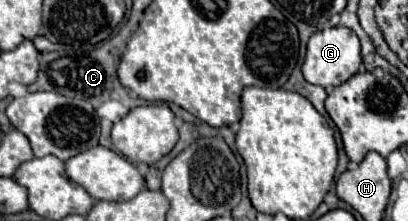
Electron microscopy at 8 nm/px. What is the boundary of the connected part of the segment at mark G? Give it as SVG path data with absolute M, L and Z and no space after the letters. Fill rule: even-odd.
M330 27L330 29L318 31L310 37L306 59L302 65L302 73L308 83L328 89L328 87L336 87L336 85L348 81L358 71L360 63L362 63L360 41L358 41L356 33L350 31L348 27Z

